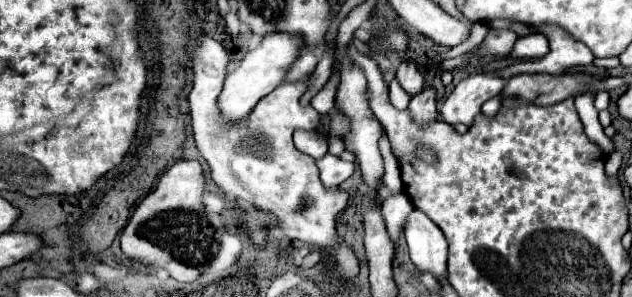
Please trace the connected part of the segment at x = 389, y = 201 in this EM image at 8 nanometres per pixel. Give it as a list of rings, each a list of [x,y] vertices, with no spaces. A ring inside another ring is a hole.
[[[389,192],[387,198],[383,200],[383,218],[385,218],[387,230],[389,230],[389,236],[393,242],[403,232],[403,224],[411,210],[413,210],[413,204],[405,192],[399,192],[399,194]]]

